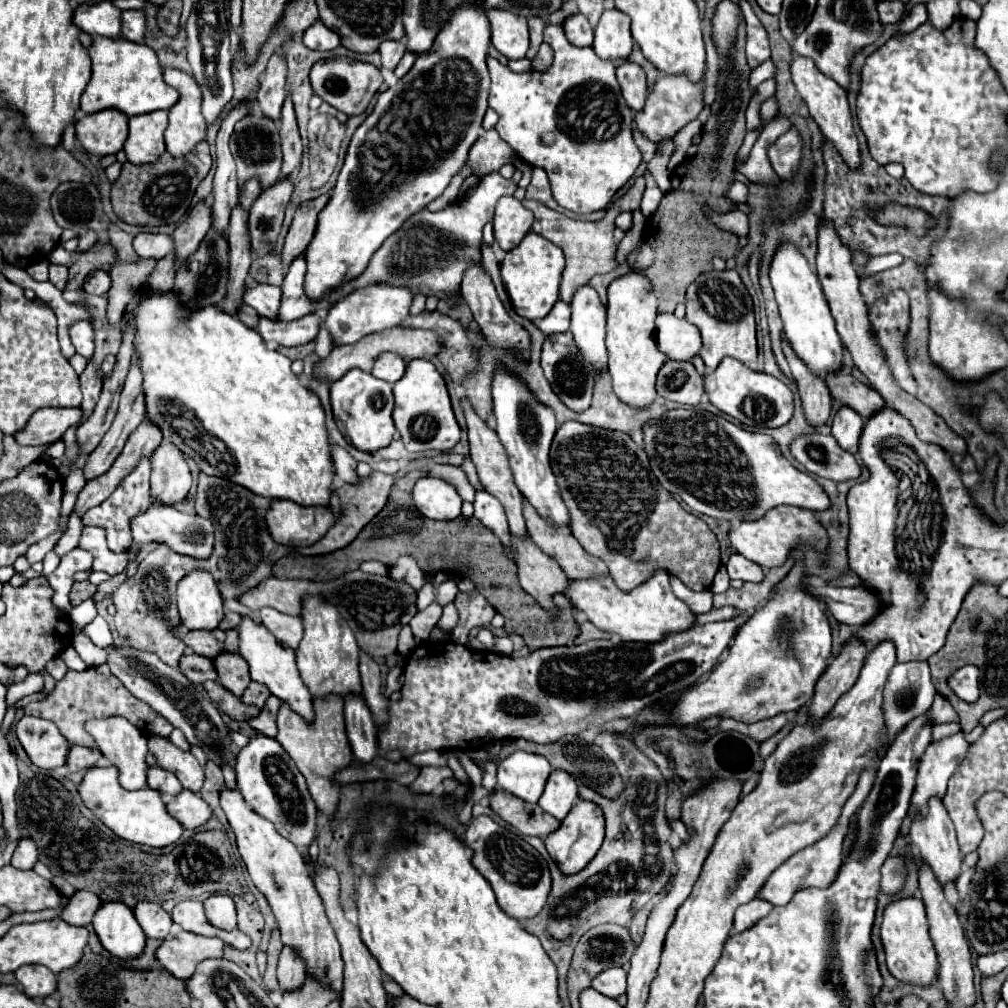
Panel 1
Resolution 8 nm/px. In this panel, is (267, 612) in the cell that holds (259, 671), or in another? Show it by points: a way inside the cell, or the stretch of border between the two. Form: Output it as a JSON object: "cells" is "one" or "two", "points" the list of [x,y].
{"cells":"two","points":[[262,623],[280,641],[282,641],[283,644],[286,644],[288,645],[288,647],[291,647],[293,650],[295,650]]}

